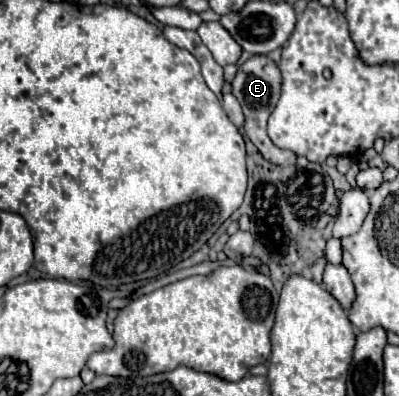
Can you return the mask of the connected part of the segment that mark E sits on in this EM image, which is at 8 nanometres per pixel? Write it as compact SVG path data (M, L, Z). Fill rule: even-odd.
M254 55L238 67L236 79L232 81L232 93L240 101L244 115L246 115L244 131L250 137L250 141L256 145L256 149L262 153L262 157L274 165L296 165L296 155L292 151L278 149L266 133L266 121L268 121L270 113L274 111L278 97L280 97L280 81L282 81L280 69L276 67L276 63L272 59L268 55Z

